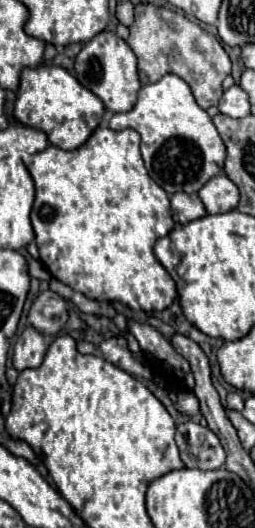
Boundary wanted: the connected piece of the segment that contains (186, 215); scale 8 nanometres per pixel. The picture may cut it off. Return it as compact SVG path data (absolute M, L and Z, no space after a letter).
M175 193L171 197L171 213L173 213L175 223L189 223L203 217L207 211L195 193L193 195Z

